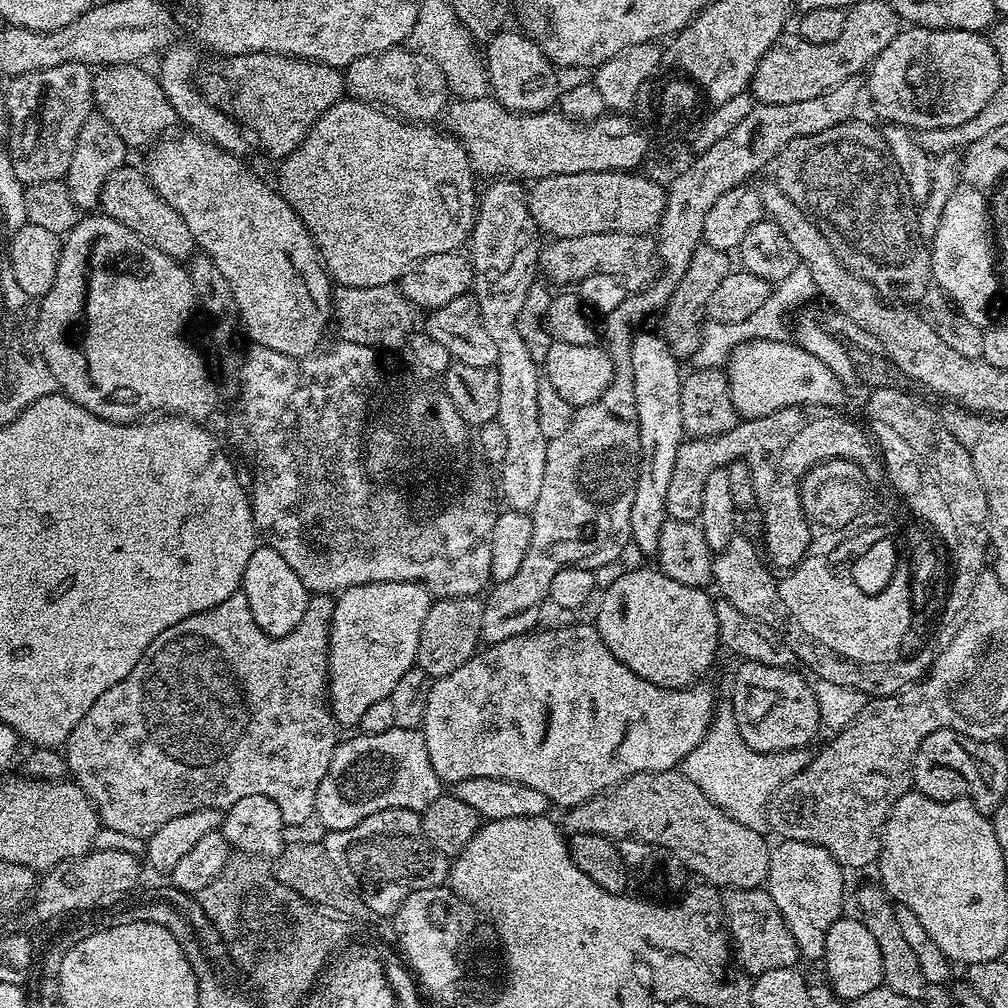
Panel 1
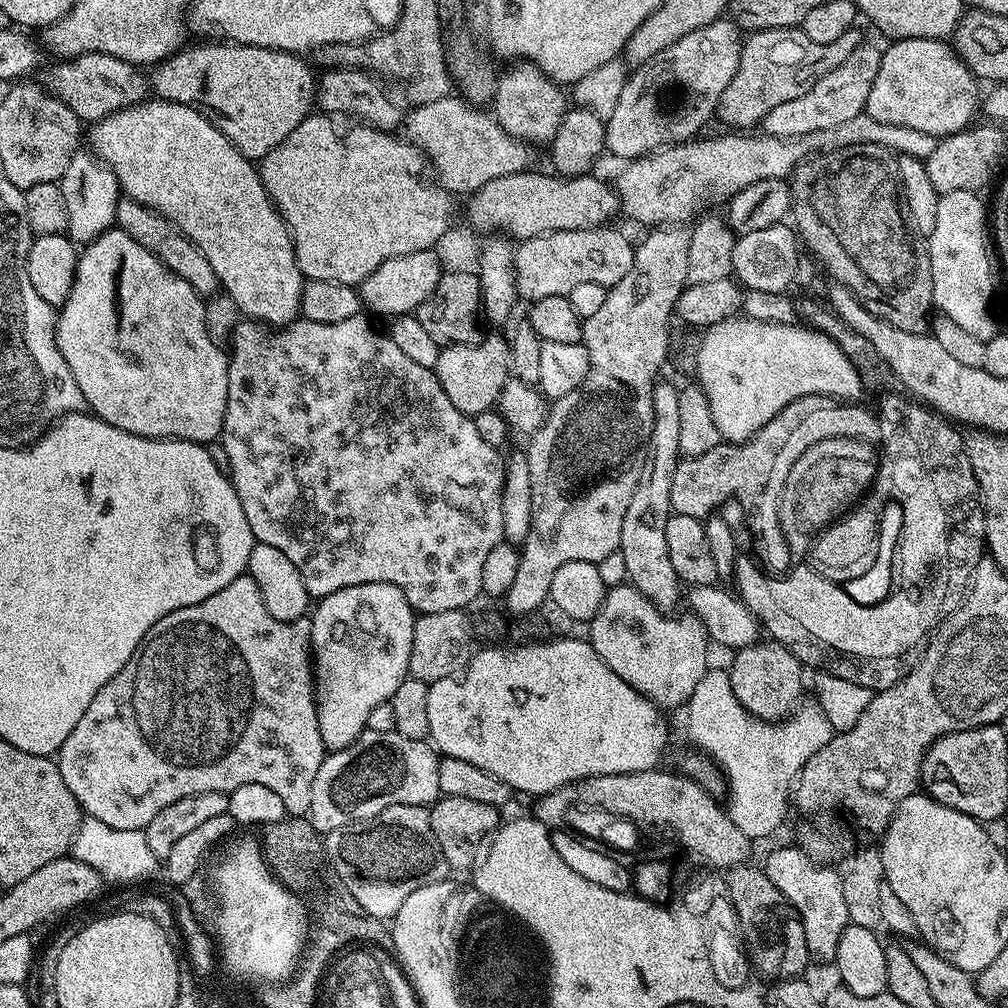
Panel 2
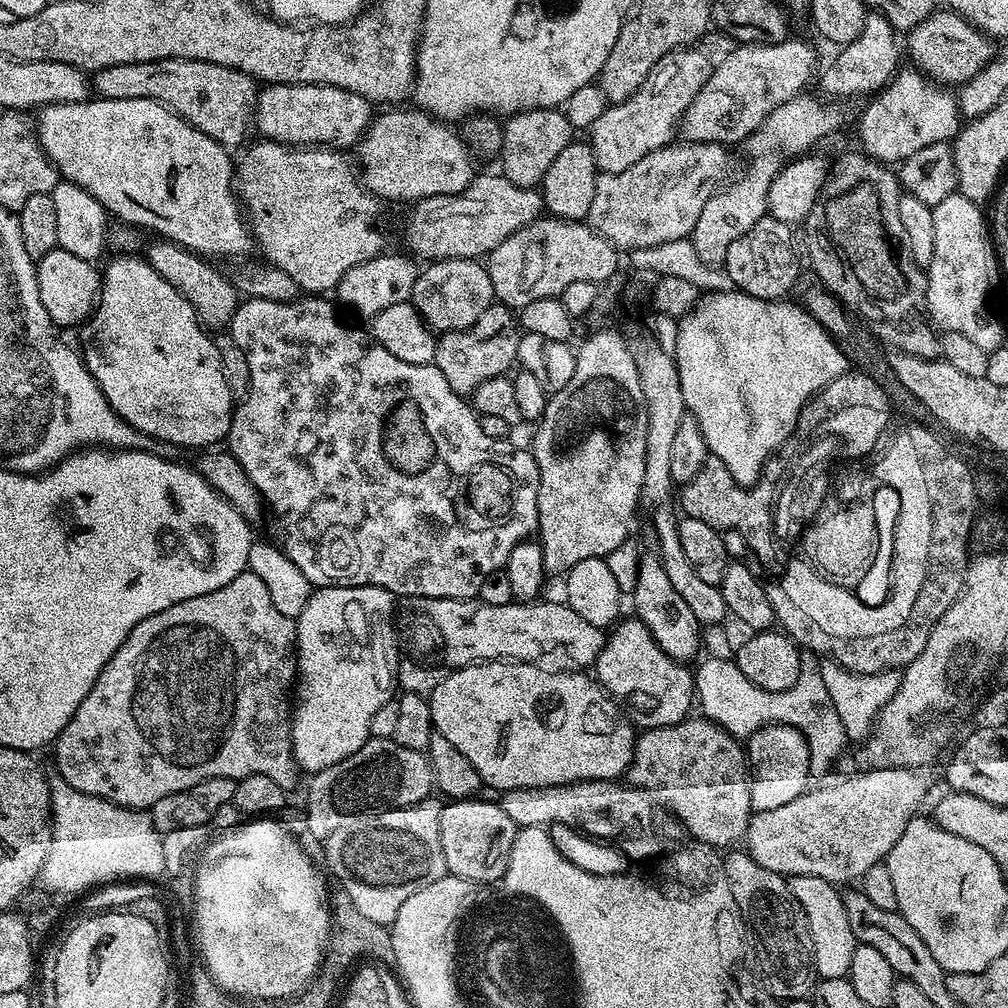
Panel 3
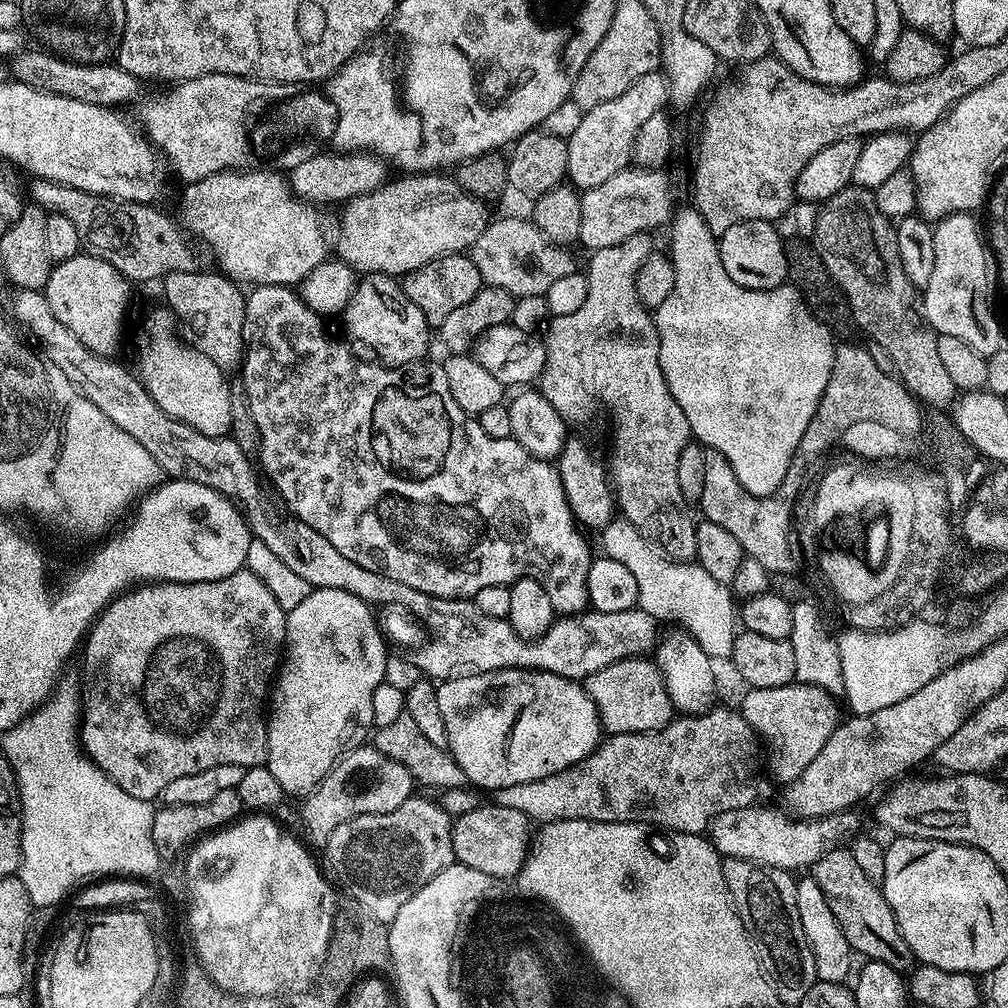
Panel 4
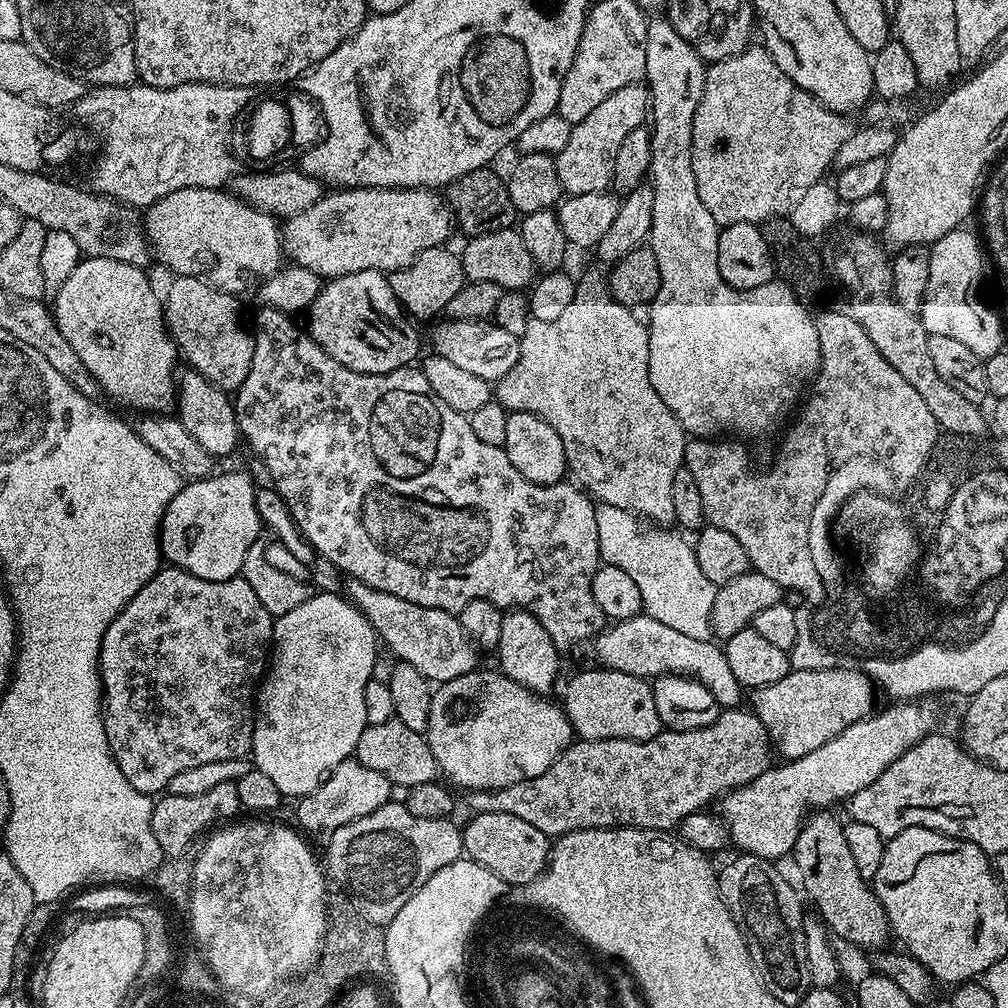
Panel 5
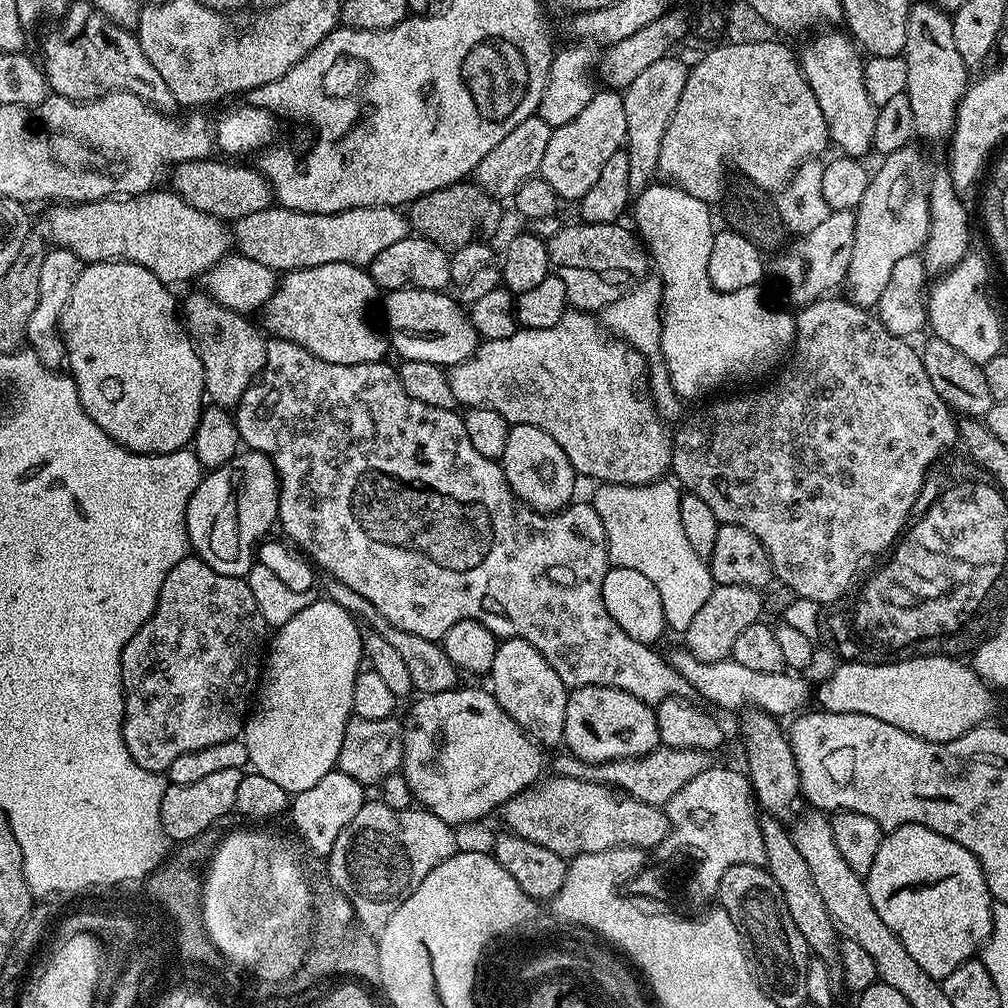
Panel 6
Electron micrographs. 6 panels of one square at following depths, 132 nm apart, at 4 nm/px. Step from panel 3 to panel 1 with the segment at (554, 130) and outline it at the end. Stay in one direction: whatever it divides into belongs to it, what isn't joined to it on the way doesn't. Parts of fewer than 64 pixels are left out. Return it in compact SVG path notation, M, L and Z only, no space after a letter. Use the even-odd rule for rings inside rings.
M508 31L497 32L486 44L491 95L509 112L549 111L557 103L562 91L562 83L560 84L559 78L556 77L557 69L531 35L523 31Z

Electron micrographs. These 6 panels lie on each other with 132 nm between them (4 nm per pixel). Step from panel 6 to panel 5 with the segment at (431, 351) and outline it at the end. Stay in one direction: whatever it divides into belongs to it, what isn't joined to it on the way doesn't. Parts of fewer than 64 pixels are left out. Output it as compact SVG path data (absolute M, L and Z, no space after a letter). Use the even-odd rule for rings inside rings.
M441 319L433 323L431 351L437 356L454 362L462 370L470 374L478 374L478 378L495 382L500 380L510 370L514 370L514 362L518 362L520 353L520 337L502 330L491 319L486 320L449 320Z

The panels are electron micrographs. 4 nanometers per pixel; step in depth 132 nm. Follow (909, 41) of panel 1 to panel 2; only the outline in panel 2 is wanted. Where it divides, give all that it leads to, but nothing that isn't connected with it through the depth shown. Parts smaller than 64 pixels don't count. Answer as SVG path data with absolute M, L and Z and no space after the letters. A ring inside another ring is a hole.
M906 38L892 40L889 45L882 51L878 78L874 78L870 98L866 98L864 111L868 116L878 118L878 122L890 122L893 126L922 130L922 134L937 138L965 131L973 123L972 115L978 112L982 92L976 89L975 74L957 56L951 43L947 39Z

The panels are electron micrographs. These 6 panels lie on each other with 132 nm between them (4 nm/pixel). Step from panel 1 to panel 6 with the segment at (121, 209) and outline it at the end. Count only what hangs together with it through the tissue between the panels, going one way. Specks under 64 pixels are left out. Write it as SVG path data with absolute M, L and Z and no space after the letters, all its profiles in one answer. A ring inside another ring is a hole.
M196 290L182 300L182 320L186 331L196 345L204 371L204 391L217 408L235 409L236 403L256 383L266 362L266 336L251 324L242 312L226 310L203 290Z

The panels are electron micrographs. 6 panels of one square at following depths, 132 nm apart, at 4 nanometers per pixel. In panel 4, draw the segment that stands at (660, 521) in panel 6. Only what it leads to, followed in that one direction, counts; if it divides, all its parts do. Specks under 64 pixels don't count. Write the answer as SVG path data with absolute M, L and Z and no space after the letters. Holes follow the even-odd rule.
M613 518L599 536L603 555L622 562L622 566L630 570L638 584L636 602L643 612L654 618L673 616L680 623L677 625L696 639L712 661L727 661L731 657L738 635L738 604L729 585L710 578L700 564L669 560L651 540L638 534L629 520Z

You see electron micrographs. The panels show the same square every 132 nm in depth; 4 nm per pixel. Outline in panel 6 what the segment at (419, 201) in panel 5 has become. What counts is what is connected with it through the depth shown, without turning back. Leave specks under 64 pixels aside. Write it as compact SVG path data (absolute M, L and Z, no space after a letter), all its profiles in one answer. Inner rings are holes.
M153 190L151 192L143 192L141 196L122 196L111 200L95 200L94 202L86 202L85 204L70 204L67 202L56 202L51 205L52 208L48 212L48 232L46 236L49 241L57 248L65 248L74 254L78 254L78 258L84 264L97 264L98 262L106 262L107 260L125 260L131 264L142 266L146 270L150 270L150 274L154 274L163 284L169 286L177 286L183 280L192 280L203 277L204 273L209 272L218 261L224 256L229 255L228 248L228 232L225 221L219 220L216 216L210 214L202 214L202 210L194 210L194 206L190 206L190 202L186 202L178 193L171 190ZM273 206L266 210L258 210L258 214L246 214L246 218L235 221L231 225L231 228L233 234L236 235L236 244L240 247L237 248L239 255L245 256L246 258L254 258L254 262L262 262L262 266L271 268L277 274L293 272L299 268L309 268L310 266L322 266L326 262L346 262L347 264L368 266L371 265L374 258L378 258L378 254L382 254L382 250L386 250L386 246L390 246L410 234L408 217L400 208L351 208L350 210L342 210L334 214L310 214L309 212L299 212L298 210Z

